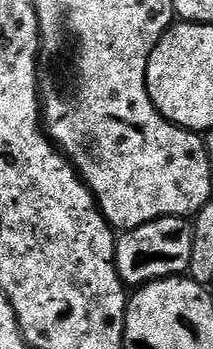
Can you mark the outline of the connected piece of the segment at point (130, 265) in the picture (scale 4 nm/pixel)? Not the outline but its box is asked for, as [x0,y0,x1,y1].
[113,216,190,286]

